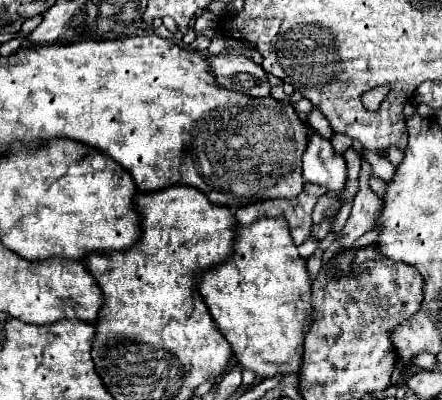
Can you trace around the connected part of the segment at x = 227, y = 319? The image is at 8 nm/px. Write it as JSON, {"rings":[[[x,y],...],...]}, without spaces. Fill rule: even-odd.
{"rings":[[[261,218],[259,222],[253,222],[253,226],[239,226],[231,258],[223,262],[223,266],[215,266],[203,274],[199,292],[221,334],[229,340],[241,368],[255,372],[259,378],[289,376],[301,370],[303,338],[313,324],[313,292],[307,262],[299,256],[297,244],[283,218]]]}

